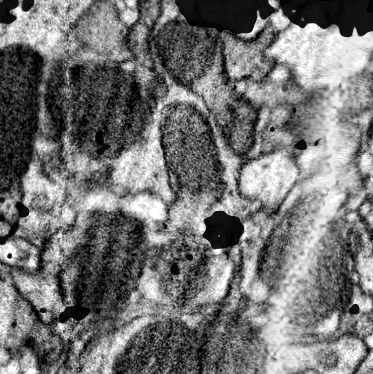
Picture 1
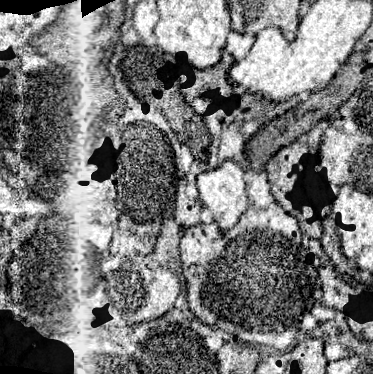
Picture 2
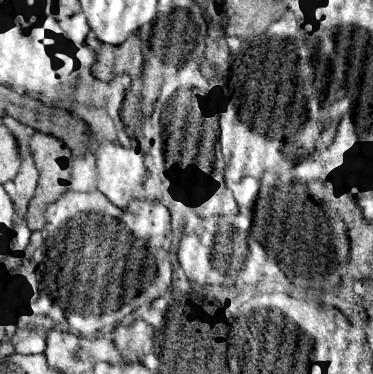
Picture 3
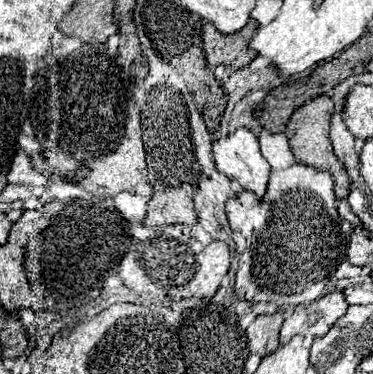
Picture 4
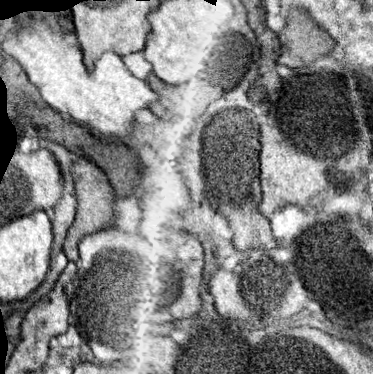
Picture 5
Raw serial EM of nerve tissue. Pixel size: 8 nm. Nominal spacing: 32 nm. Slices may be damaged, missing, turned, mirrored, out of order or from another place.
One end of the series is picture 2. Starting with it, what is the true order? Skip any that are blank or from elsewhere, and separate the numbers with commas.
2, 3, 4, 5, 1

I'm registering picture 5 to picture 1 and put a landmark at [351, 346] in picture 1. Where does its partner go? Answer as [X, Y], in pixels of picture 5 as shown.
[84, 373]

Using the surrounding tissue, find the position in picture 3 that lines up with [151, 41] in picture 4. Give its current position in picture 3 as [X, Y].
[194, 51]

